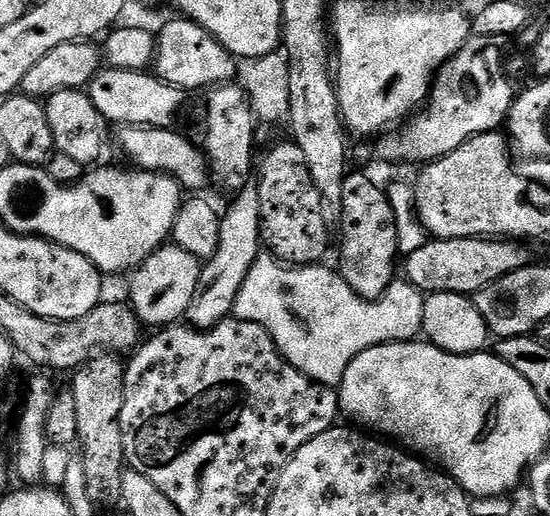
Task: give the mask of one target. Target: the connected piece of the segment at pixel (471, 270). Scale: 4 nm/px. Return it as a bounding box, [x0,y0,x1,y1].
[402,237,534,295]

